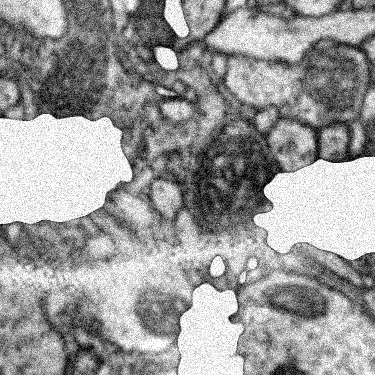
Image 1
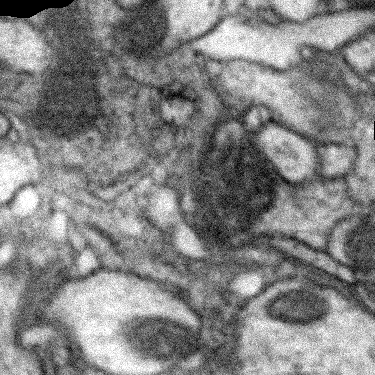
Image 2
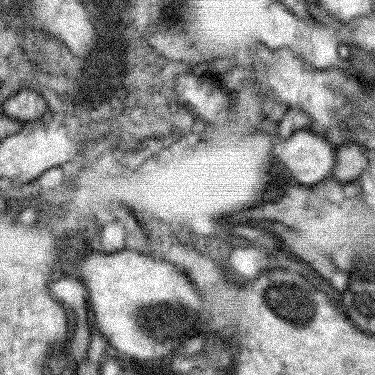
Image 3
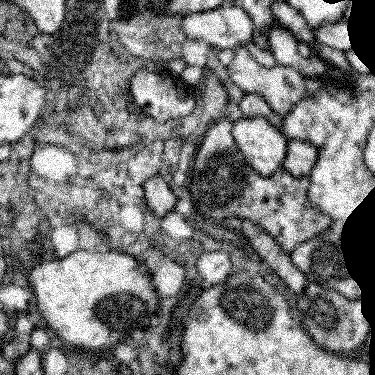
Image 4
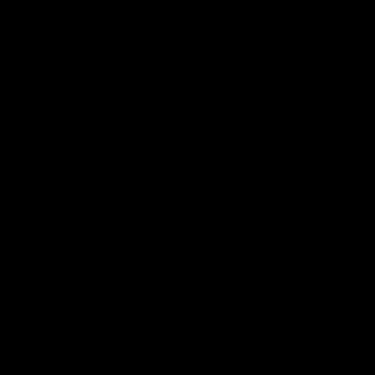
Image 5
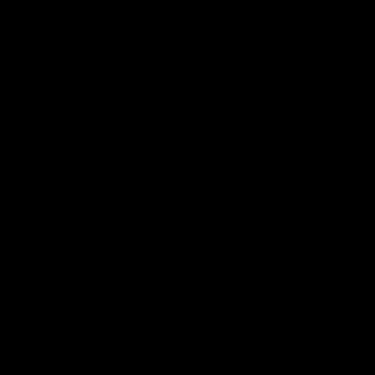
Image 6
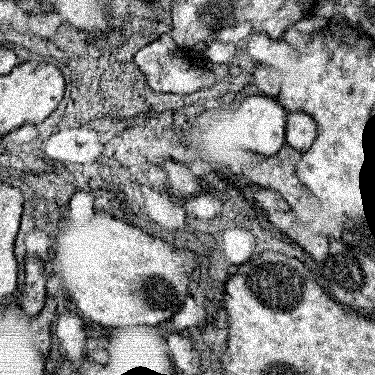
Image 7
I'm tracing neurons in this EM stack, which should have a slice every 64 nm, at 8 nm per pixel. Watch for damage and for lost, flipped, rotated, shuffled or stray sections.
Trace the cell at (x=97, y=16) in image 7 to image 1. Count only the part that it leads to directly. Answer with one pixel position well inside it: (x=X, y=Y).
(x=39, y=10)

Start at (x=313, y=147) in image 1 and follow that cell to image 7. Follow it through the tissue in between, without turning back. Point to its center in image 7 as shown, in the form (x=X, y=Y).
(x=259, y=124)

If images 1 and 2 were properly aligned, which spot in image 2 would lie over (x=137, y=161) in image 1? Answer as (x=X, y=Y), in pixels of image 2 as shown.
(x=139, y=168)

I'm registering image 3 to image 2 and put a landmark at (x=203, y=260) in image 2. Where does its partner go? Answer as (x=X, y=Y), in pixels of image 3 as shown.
(x=206, y=236)

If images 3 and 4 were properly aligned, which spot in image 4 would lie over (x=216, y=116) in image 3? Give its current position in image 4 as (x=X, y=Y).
(x=177, y=109)

